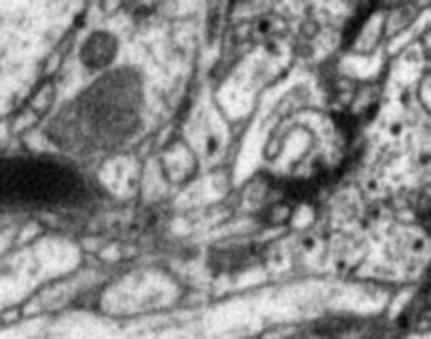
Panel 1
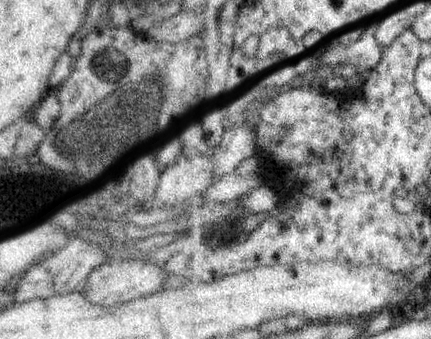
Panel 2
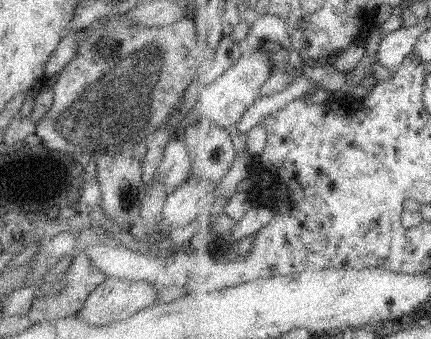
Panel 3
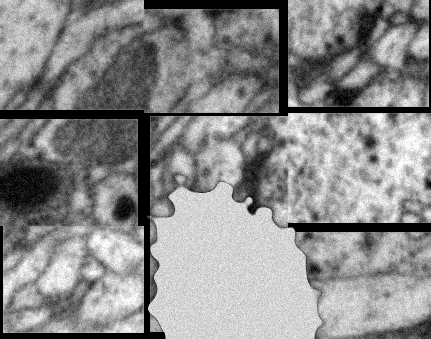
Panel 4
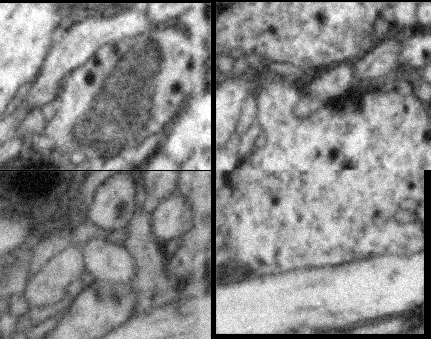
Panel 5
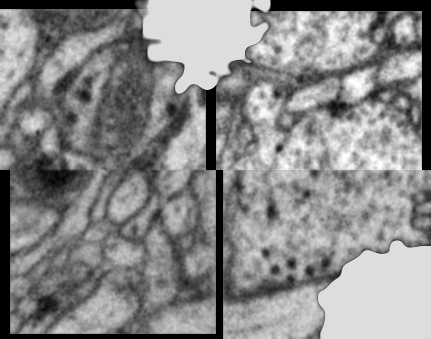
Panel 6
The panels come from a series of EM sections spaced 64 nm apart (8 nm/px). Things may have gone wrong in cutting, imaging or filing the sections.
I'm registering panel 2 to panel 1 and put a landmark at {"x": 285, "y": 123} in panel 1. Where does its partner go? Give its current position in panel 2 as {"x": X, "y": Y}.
{"x": 277, "y": 107}

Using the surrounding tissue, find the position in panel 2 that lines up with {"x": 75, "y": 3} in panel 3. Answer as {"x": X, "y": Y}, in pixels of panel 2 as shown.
{"x": 79, "y": 12}

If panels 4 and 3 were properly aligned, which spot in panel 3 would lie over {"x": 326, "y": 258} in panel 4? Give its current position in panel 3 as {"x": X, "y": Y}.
{"x": 317, "y": 249}

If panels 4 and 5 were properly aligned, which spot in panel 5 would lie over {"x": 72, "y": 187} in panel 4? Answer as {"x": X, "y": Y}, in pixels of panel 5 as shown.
{"x": 75, "y": 183}

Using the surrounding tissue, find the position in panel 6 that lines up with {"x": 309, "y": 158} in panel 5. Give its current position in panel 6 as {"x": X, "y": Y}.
{"x": 299, "y": 166}

